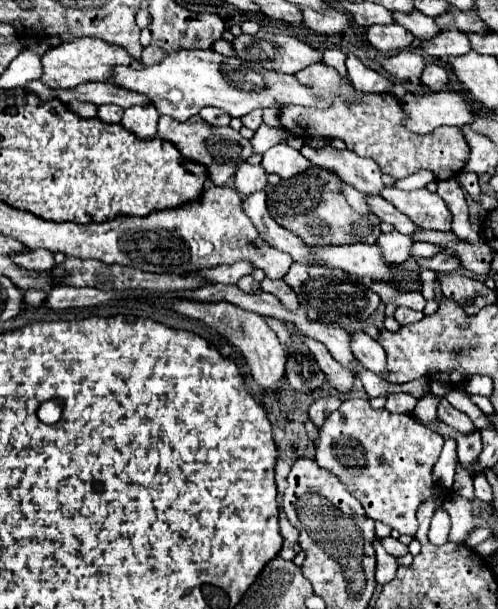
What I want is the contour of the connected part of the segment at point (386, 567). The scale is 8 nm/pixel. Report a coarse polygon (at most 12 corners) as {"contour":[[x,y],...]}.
{"contour":[[378,539],[376,583],[386,585],[394,579],[398,563],[384,551]]}

